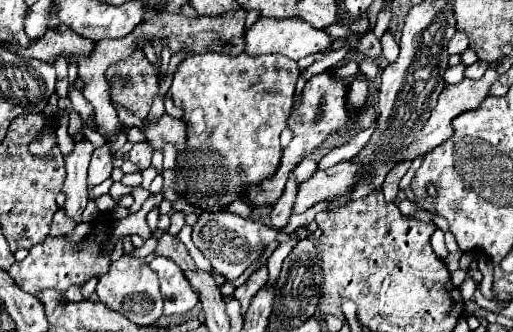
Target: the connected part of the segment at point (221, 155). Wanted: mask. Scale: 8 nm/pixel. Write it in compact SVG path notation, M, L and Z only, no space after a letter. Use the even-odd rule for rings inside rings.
M188 55L178 65L170 87L174 105L184 109L182 121L186 123L186 149L176 157L174 191L200 211L224 211L230 203L240 201L252 185L260 185L264 179L270 179L282 159L280 133L286 129L286 121L292 111L292 95L298 75L300 71L296 61L282 55Z

